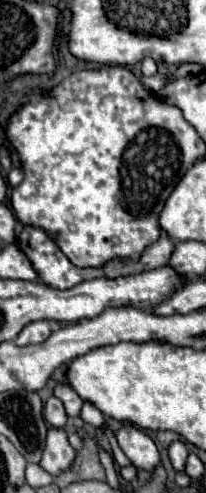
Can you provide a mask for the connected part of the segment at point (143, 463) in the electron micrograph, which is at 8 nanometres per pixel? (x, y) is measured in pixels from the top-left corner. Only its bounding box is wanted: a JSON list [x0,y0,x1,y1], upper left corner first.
[116,424,160,472]

